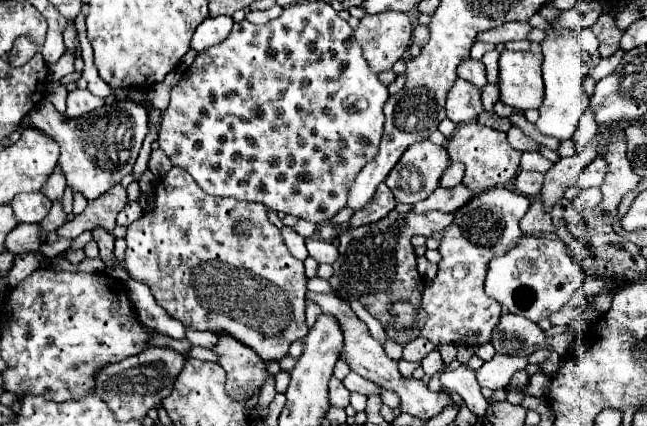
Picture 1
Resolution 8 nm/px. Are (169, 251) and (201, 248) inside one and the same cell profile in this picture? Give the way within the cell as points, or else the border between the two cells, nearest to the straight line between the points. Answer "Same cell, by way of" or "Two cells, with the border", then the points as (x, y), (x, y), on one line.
Same cell, by way of (185, 249)

